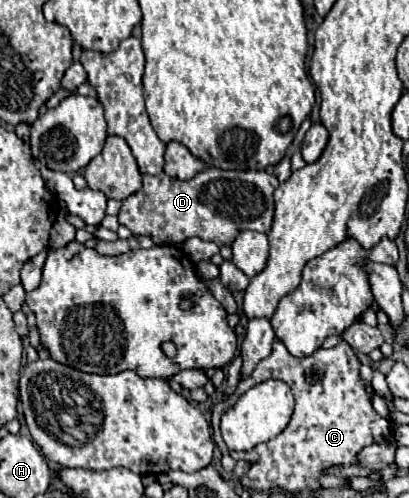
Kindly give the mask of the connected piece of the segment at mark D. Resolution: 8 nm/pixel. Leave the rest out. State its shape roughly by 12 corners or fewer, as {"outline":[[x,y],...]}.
{"outline":[[204,168],[144,176],[118,220],[134,236],[230,246],[270,232],[278,180]]}

